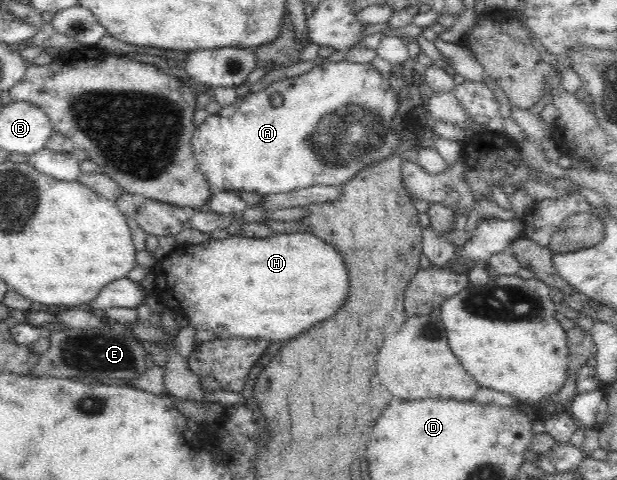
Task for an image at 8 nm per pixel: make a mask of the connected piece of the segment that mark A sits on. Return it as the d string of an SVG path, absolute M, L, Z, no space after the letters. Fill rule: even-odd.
M340 57L337 59L324 59L323 63L311 69L300 76L292 78L282 78L274 81L271 85L265 87L261 91L241 96L236 102L229 106L223 106L221 111L215 115L207 117L205 123L197 126L193 132L193 154L198 163L198 171L206 178L207 184L211 187L211 194L215 194L224 190L229 192L246 191L251 193L259 193L260 195L270 195L277 193L286 193L293 189L304 189L313 185L335 185L341 186L343 183L350 181L363 167L371 165L371 163L382 161L396 153L398 147L403 144L401 141L401 133L395 133L392 122L398 121L396 116L399 103L397 103L397 95L389 88L386 76L383 76L375 67L369 63L350 63L344 61ZM274 94L281 95L282 105L275 107L271 104L271 97Z

